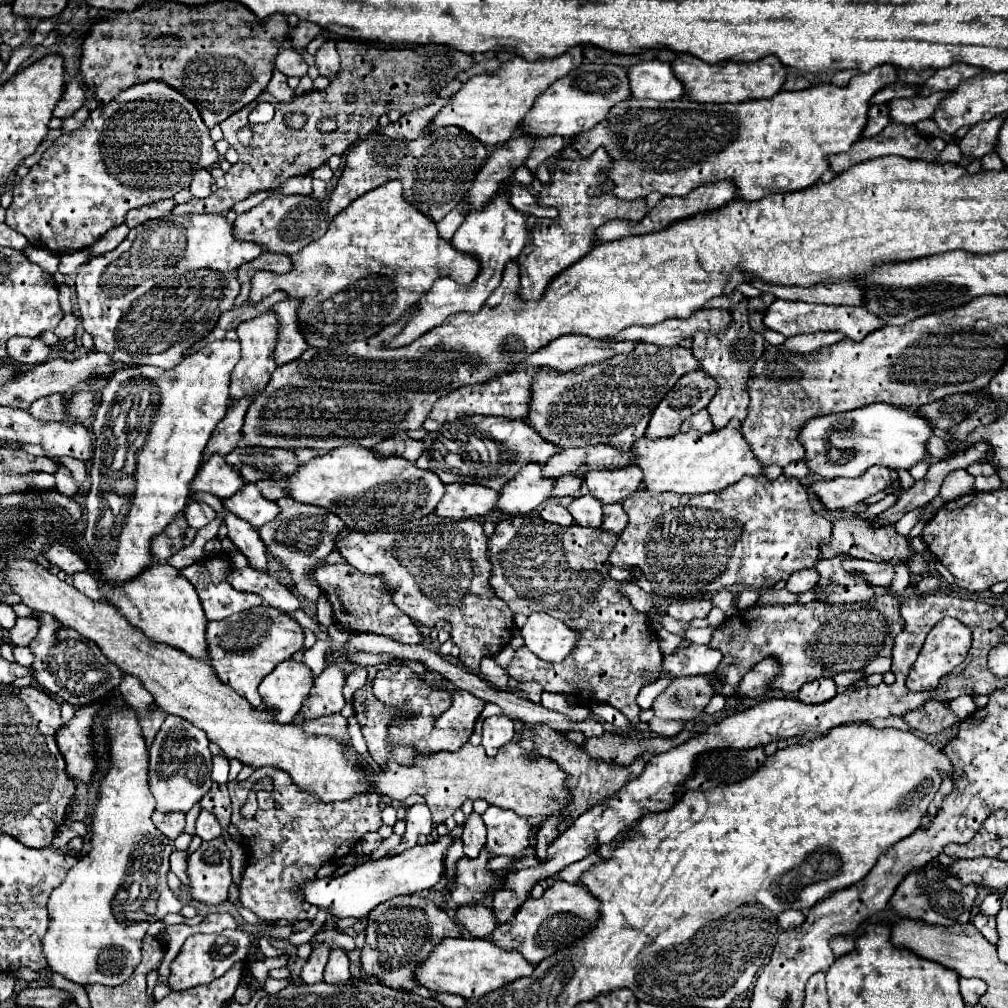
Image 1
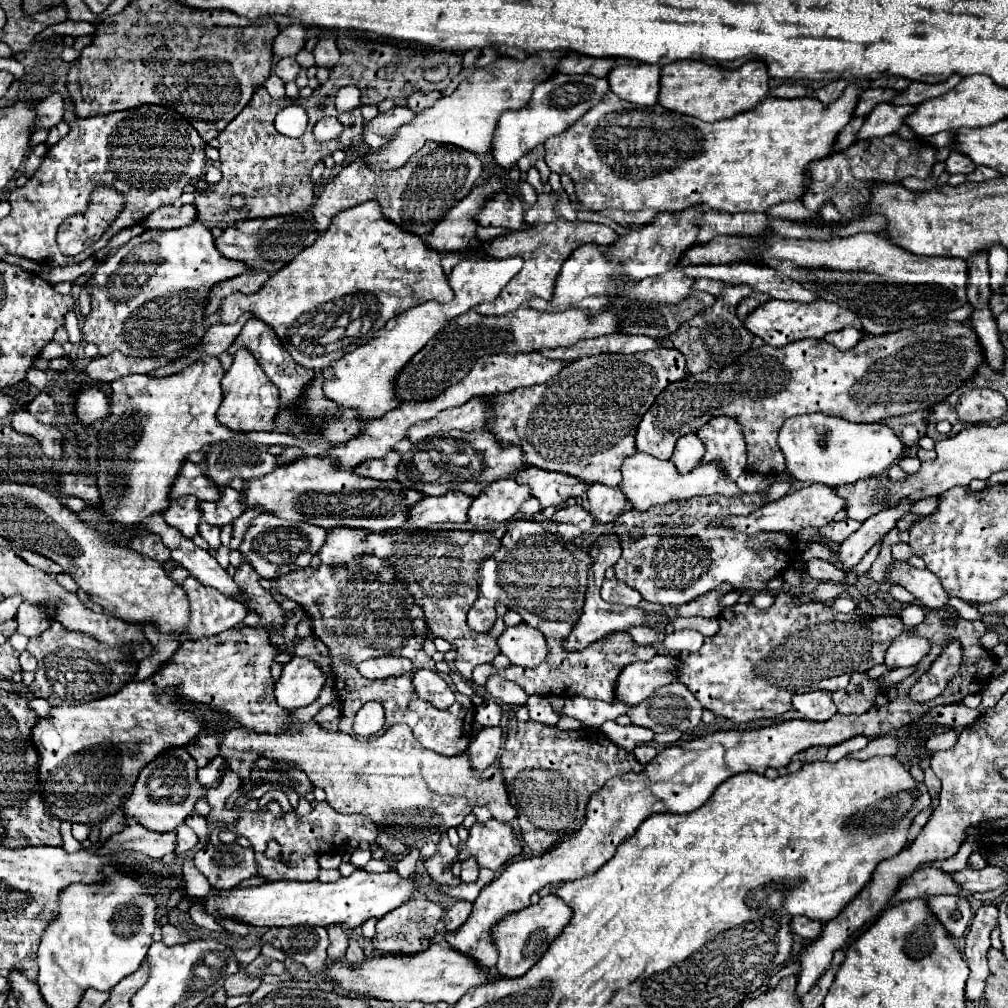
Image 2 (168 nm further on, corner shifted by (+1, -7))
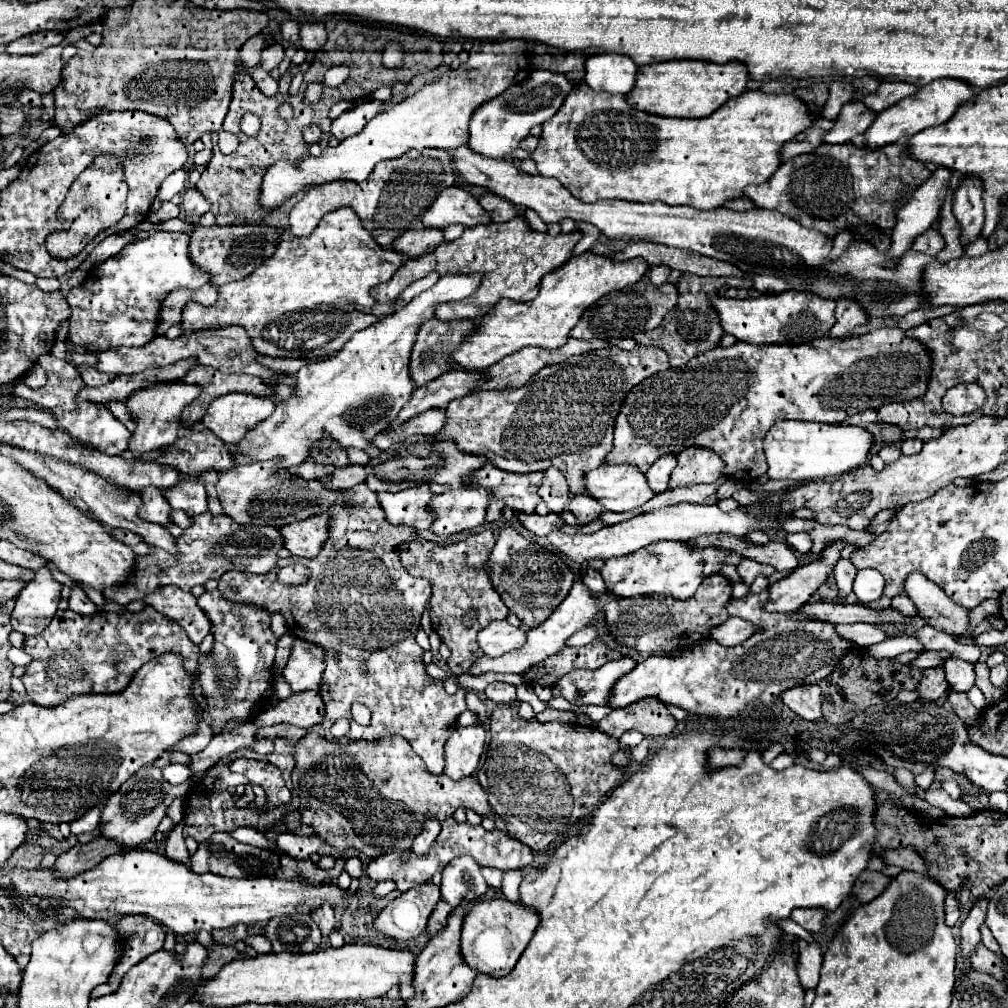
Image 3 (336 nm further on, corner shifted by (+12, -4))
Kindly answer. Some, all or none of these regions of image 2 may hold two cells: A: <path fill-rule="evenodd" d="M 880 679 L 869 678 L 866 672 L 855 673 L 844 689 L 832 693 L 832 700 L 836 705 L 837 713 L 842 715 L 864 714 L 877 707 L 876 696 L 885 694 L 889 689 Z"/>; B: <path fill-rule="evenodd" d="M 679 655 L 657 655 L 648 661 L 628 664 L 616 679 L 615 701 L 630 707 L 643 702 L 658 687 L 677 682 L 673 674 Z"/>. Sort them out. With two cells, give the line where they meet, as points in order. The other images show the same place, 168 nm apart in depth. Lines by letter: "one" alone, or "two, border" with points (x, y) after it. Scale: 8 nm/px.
A: one
B: one

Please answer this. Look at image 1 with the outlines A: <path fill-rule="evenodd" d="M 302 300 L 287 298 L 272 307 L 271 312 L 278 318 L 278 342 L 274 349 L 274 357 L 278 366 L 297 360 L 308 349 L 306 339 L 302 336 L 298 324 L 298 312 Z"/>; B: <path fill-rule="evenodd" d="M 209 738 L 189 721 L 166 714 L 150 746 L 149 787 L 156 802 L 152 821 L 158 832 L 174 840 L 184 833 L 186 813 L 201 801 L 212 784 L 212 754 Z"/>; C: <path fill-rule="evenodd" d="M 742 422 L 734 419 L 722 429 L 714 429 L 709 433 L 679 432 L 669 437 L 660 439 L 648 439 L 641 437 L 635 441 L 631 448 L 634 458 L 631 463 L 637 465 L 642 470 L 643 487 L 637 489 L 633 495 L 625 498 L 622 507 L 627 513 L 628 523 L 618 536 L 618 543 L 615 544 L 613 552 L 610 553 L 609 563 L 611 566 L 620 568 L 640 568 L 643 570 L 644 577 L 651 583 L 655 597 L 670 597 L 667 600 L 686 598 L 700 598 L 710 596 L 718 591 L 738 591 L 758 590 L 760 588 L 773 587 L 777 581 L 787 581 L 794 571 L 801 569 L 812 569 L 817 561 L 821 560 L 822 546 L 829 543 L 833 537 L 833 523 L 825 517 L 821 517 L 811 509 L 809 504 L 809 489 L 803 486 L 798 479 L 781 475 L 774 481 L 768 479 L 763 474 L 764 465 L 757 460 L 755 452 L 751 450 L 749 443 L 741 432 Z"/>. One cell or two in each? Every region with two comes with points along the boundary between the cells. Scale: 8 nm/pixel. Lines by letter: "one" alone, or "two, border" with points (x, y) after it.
A: one
B: two, border (156, 810), (165, 812), (183, 811), (185, 813)
C: two, border (764, 474), (745, 475), (719, 490), (698, 494), (672, 491), (652, 494), (643, 487)

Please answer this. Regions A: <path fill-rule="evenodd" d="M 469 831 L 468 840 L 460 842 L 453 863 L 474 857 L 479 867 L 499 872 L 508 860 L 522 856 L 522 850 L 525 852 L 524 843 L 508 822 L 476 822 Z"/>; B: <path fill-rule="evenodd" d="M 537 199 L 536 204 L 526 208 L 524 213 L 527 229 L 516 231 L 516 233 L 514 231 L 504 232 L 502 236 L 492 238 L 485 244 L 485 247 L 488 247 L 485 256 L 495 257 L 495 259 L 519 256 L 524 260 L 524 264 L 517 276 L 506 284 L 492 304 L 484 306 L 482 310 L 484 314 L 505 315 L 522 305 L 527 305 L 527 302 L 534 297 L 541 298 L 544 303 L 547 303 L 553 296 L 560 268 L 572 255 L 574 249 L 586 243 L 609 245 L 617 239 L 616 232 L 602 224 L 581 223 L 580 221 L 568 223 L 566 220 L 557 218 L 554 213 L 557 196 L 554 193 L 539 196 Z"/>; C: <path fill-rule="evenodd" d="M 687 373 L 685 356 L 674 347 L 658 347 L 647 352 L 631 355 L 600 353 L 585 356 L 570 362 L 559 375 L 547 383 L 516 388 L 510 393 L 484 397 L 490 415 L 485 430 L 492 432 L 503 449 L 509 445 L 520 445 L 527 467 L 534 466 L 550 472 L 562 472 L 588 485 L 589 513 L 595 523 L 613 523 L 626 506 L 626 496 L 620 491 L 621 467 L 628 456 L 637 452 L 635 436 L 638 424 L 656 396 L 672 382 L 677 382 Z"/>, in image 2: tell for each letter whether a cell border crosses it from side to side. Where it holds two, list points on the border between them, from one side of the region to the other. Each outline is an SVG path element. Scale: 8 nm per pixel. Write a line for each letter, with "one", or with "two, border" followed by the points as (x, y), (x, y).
A: one
B: one
C: two, border (589, 487), (594, 483), (618, 487)

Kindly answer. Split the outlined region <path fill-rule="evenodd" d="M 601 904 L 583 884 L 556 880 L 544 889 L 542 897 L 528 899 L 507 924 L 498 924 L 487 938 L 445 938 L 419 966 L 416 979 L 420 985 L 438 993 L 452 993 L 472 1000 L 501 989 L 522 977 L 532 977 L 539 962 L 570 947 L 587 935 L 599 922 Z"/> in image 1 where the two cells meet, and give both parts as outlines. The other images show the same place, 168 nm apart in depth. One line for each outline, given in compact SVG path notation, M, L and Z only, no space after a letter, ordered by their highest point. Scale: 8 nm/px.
M555 879L551 887L544 889L542 897L537 899L528 896L507 924L498 924L490 939L502 949L515 949L526 961L537 966L539 962L547 960L557 951L570 947L575 940L587 935L599 922L600 909L598 897L592 895L583 884Z
M471 937L445 938L419 966L416 979L420 985L438 993L452 993L472 1000L501 989L522 977L532 977L535 965L515 949L502 949L493 939Z

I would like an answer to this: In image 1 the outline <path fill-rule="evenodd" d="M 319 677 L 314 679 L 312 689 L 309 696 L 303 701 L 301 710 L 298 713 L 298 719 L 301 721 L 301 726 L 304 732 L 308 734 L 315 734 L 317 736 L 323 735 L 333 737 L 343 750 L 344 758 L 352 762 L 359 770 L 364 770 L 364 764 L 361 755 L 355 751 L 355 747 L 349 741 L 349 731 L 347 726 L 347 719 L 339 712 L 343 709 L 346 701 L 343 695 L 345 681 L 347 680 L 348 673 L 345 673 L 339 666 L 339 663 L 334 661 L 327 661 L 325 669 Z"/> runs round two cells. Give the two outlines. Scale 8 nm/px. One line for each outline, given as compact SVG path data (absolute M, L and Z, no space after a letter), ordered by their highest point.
M327 661L322 671L321 675L314 679L309 696L302 703L298 713L299 721L340 712L346 703L343 689L348 673L334 661Z
M339 712L325 715L323 717L316 717L312 720L301 721L301 726L304 732L308 734L315 734L317 736L323 735L333 737L343 750L344 758L352 762L359 770L364 770L364 764L361 755L355 751L355 747L349 741L349 731L347 726L347 719Z

